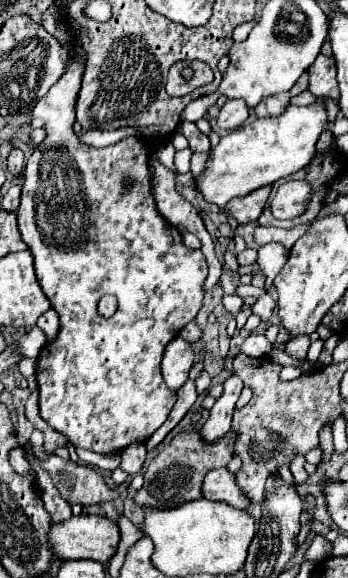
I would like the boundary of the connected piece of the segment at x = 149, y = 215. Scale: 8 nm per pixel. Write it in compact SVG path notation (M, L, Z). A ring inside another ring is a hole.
M78 57L78 61L68 61L66 73L60 77L60 81L54 87L50 87L50 91L36 103L36 107L32 111L34 117L40 117L44 121L44 129L46 129L48 137L46 137L46 141L42 141L34 149L34 153L30 155L30 159L26 163L24 185L22 185L22 203L20 203L20 209L16 215L18 215L18 227L20 227L22 241L28 245L28 249L32 251L32 257L34 257L36 279L38 279L42 291L46 293L48 301L52 303L52 309L60 317L60 331L58 331L56 339L48 341L36 359L36 379L38 379L38 391L40 391L40 415L52 429L66 435L74 447L84 447L84 449L90 449L94 453L106 455L106 453L120 453L132 443L144 443L168 419L170 409L176 403L176 393L172 389L168 389L164 379L162 379L162 373L160 373L162 353L164 353L164 347L178 335L178 331L188 321L192 321L196 317L196 313L200 311L202 297L204 297L204 281L208 275L208 265L206 265L202 251L188 249L182 243L180 231L176 227L172 227L158 213L154 197L150 193L150 173L148 173L150 151L140 137L126 137L126 139L122 139L110 147L104 147L104 149L88 147L88 145L82 145L78 141L76 133L72 131L72 123L74 123L74 107L76 107L80 81L82 81L82 61ZM126 177L132 181L130 189L124 189ZM102 295L116 295L116 299L118 299L118 311L110 319L98 315L96 307L98 307L98 301Z

